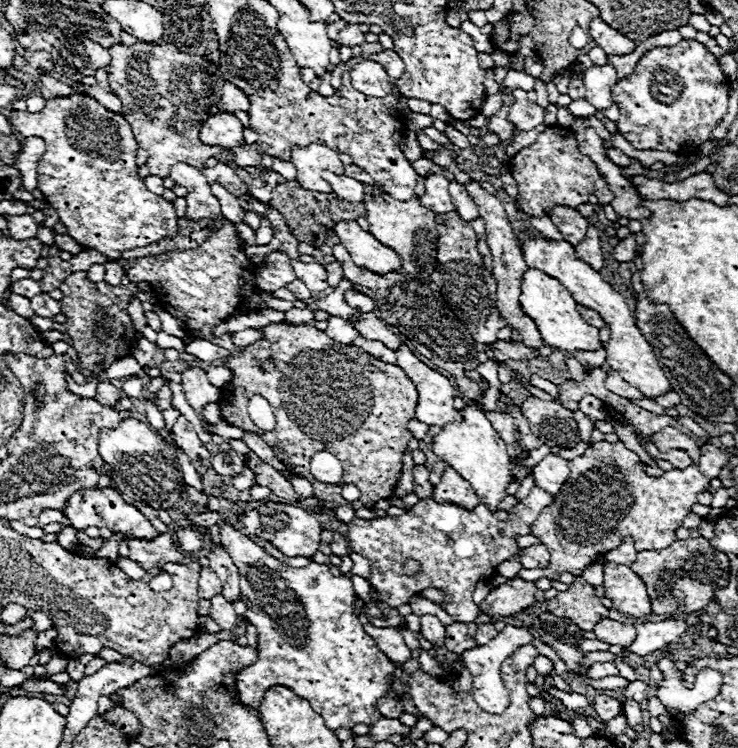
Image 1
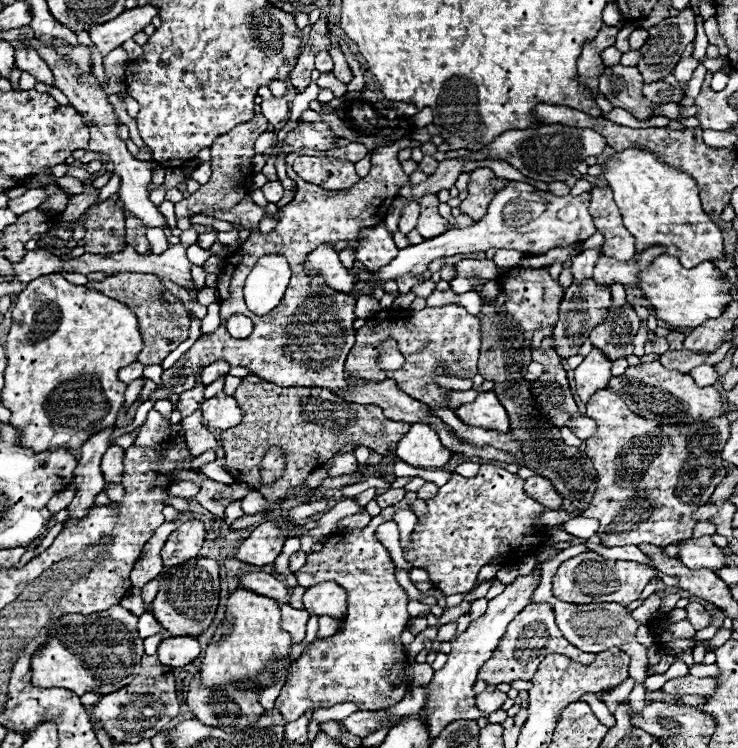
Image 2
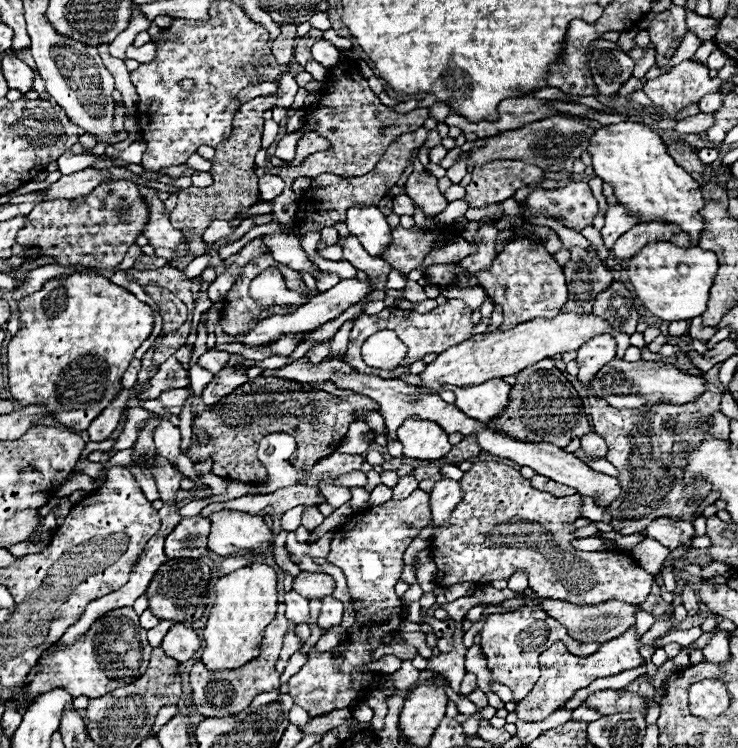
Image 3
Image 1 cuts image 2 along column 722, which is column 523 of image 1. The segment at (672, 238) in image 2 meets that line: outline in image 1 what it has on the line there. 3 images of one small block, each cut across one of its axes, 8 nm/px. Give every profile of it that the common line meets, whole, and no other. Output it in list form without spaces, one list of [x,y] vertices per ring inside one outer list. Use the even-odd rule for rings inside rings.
[[[526,238],[522,244],[522,252],[524,252],[524,260],[530,268],[538,268],[538,270],[546,272],[548,276],[554,276],[574,296],[574,300],[578,304],[596,310],[602,316],[602,320],[610,326],[612,336],[606,344],[606,354],[608,354],[606,362],[610,364],[612,370],[622,372],[622,378],[628,384],[634,384],[634,388],[638,388],[650,400],[654,400],[656,396],[668,394],[670,382],[656,360],[650,342],[638,330],[632,310],[626,304],[624,296],[618,294],[608,282],[604,282],[602,276],[596,270],[592,270],[584,260],[576,258],[572,244],[568,244],[564,240],[554,242],[554,240],[544,240],[544,238],[538,238],[538,240]]]

